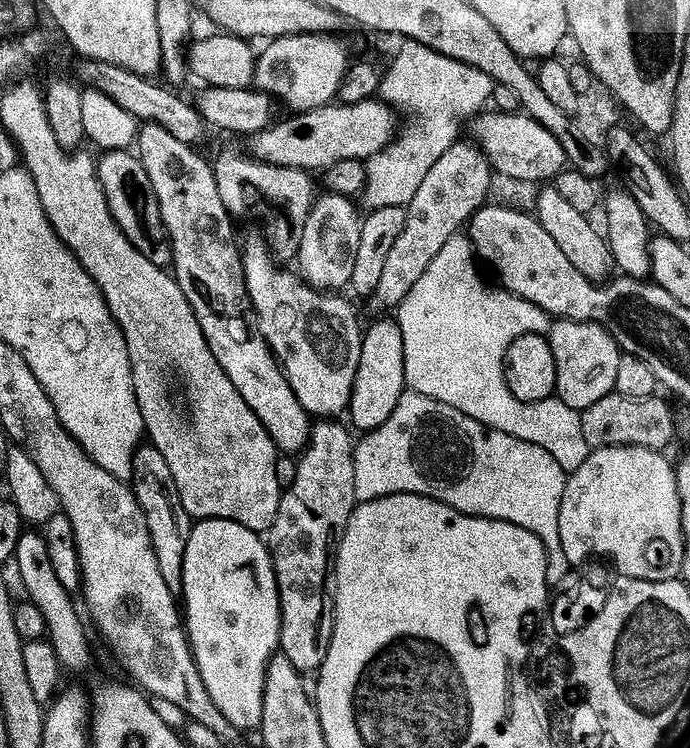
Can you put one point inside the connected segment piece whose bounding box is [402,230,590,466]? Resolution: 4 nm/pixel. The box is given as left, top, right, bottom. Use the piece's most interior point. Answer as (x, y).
(457, 319)

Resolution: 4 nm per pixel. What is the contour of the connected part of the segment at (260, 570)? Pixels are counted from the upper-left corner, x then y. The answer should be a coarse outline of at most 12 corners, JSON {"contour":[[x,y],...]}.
{"contour":[[192,525],[181,585],[208,694],[259,727],[280,599],[265,539]]}

